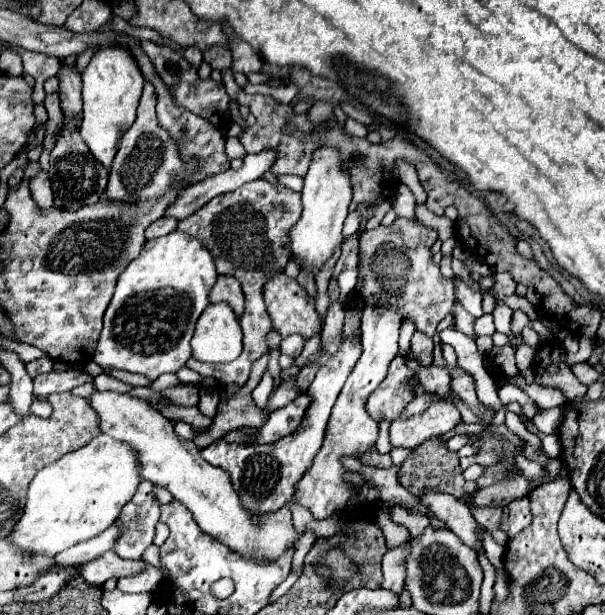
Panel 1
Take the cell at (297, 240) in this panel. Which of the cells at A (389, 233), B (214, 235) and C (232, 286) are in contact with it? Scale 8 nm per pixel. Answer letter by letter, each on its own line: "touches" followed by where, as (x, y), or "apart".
A: apart
B: touches (294, 224)
C: apart

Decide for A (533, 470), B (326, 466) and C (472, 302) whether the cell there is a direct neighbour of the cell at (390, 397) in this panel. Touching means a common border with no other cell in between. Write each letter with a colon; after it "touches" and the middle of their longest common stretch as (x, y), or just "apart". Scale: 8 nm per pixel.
A: apart
B: touches (375, 388)
C: apart

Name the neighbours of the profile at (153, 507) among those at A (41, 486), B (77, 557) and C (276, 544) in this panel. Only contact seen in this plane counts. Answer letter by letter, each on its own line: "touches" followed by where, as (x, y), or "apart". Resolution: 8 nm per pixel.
A: touches (127, 501)
B: touches (117, 536)
C: touches (148, 481)

